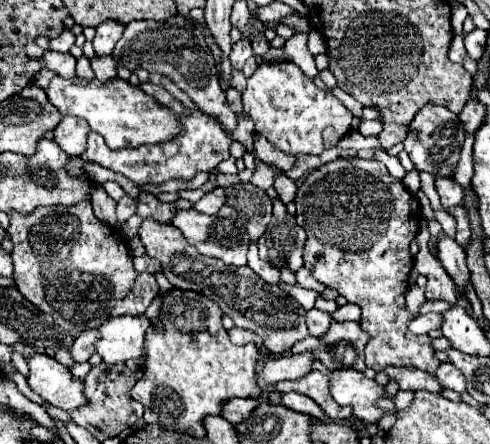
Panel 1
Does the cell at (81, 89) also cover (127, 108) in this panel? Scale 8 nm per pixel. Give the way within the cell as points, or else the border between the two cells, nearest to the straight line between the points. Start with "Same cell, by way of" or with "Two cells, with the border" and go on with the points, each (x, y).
Same cell, by way of (118, 104)

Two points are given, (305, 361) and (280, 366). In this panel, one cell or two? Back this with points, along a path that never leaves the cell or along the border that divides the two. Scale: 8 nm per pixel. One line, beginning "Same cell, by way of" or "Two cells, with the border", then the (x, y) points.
Same cell, by way of (293, 361)

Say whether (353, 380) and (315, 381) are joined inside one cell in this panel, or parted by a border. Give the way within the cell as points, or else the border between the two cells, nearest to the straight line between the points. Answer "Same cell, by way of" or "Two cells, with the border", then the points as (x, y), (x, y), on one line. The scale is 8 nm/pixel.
Two cells, with the border (328, 377), (328, 382), (330, 383), (329, 389), (331, 397), (339, 405), (342, 405), (343, 407), (351, 407), (353, 417)

